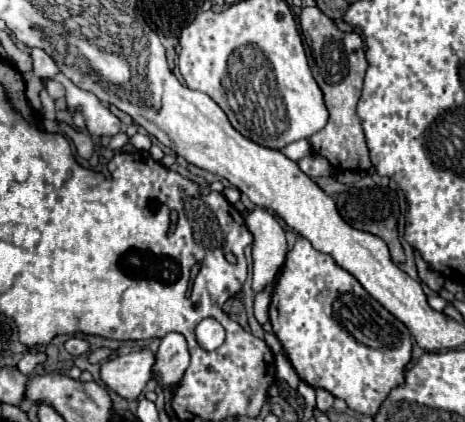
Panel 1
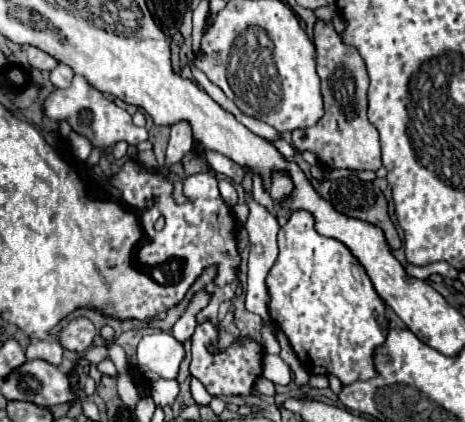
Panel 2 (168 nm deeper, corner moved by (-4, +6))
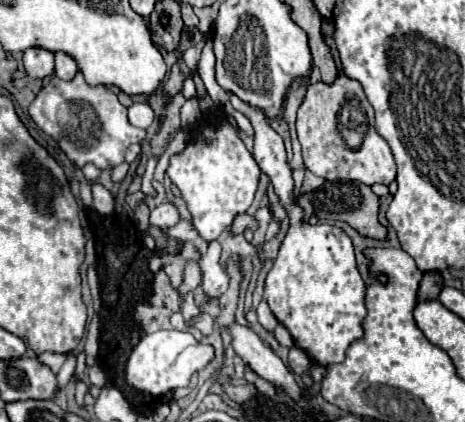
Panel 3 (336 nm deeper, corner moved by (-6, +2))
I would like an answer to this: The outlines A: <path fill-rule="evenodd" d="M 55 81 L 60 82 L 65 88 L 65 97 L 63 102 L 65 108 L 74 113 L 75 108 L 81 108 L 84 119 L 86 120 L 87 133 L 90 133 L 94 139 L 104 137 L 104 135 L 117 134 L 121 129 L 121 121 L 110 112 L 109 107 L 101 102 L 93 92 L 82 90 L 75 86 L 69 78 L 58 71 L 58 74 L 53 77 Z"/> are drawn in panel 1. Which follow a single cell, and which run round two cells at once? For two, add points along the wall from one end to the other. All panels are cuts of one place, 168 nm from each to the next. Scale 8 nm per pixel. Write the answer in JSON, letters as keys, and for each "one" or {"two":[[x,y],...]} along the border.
{"A":"one"}

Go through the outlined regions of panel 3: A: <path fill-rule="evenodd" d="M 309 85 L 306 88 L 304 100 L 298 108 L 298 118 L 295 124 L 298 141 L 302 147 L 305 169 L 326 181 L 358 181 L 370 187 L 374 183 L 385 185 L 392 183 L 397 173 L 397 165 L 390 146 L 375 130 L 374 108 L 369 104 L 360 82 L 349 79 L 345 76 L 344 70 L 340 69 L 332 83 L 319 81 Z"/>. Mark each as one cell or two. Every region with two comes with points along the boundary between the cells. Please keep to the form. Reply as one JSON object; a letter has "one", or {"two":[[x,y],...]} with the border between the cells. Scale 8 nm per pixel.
{"A":"one"}

